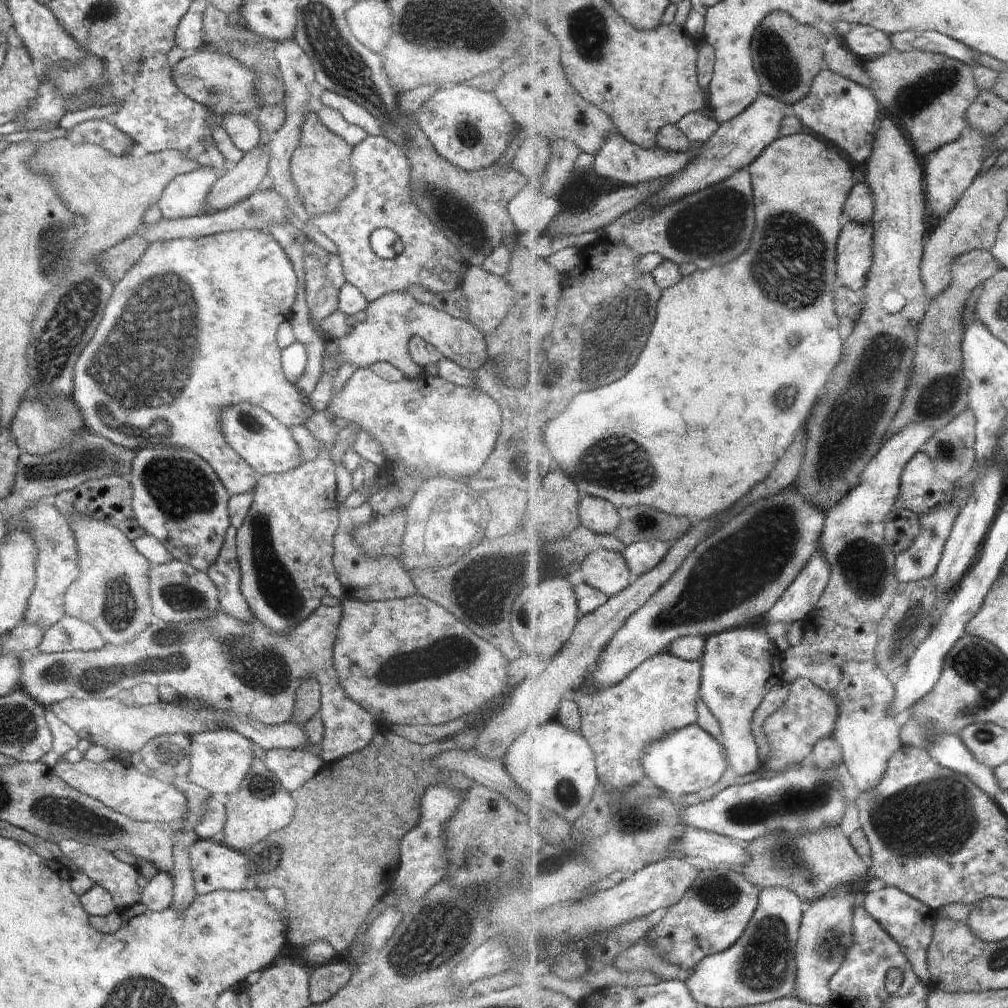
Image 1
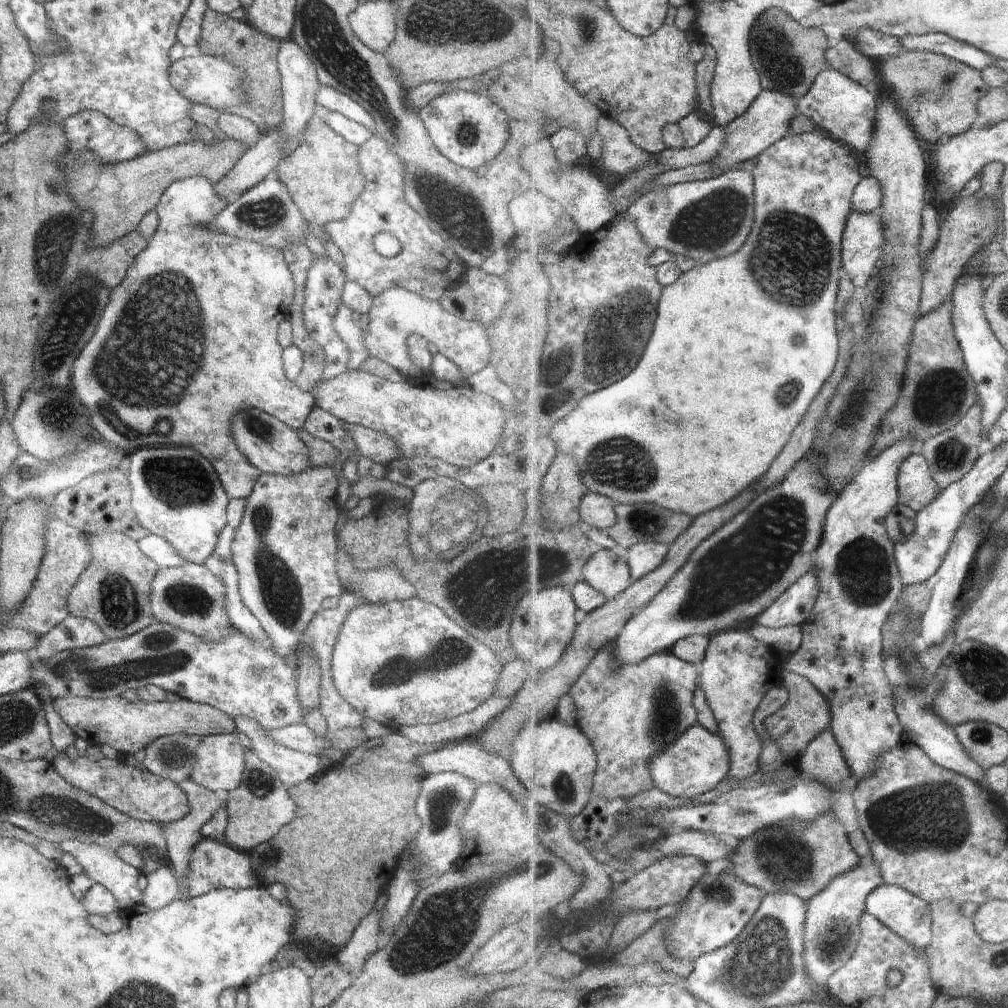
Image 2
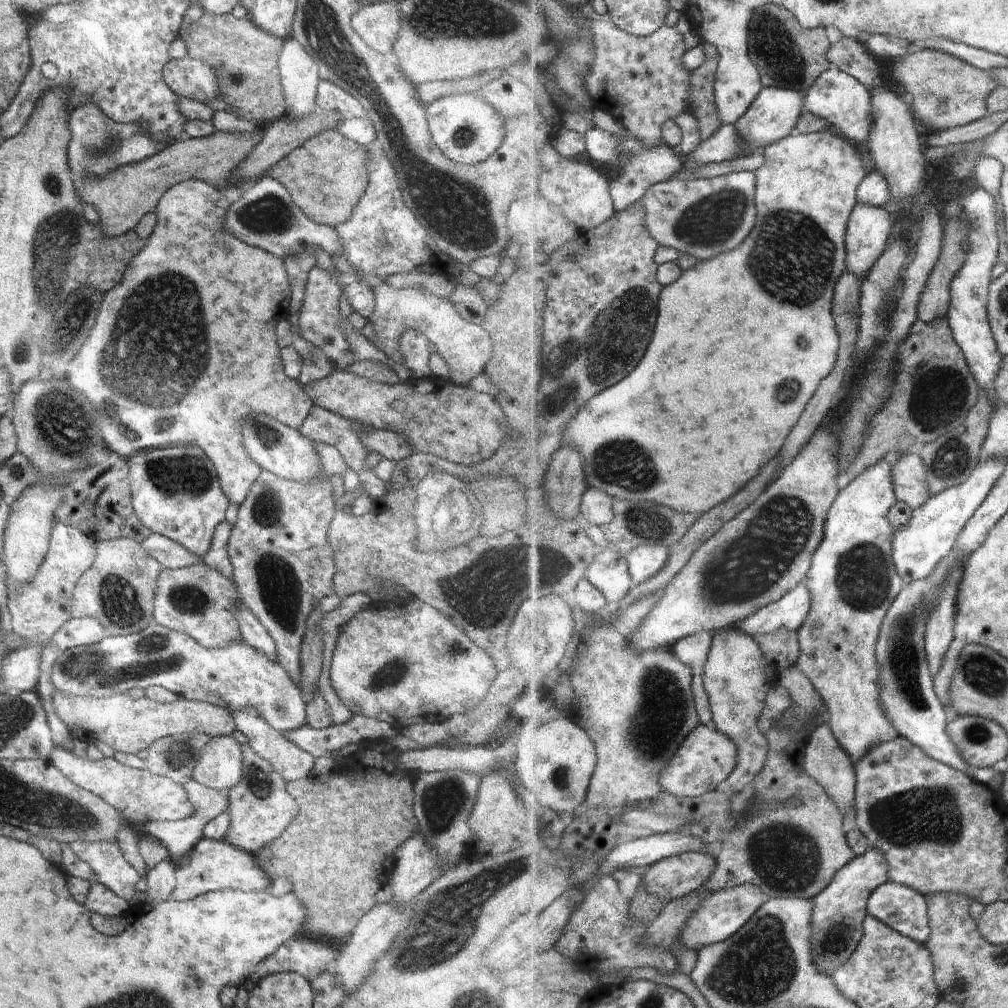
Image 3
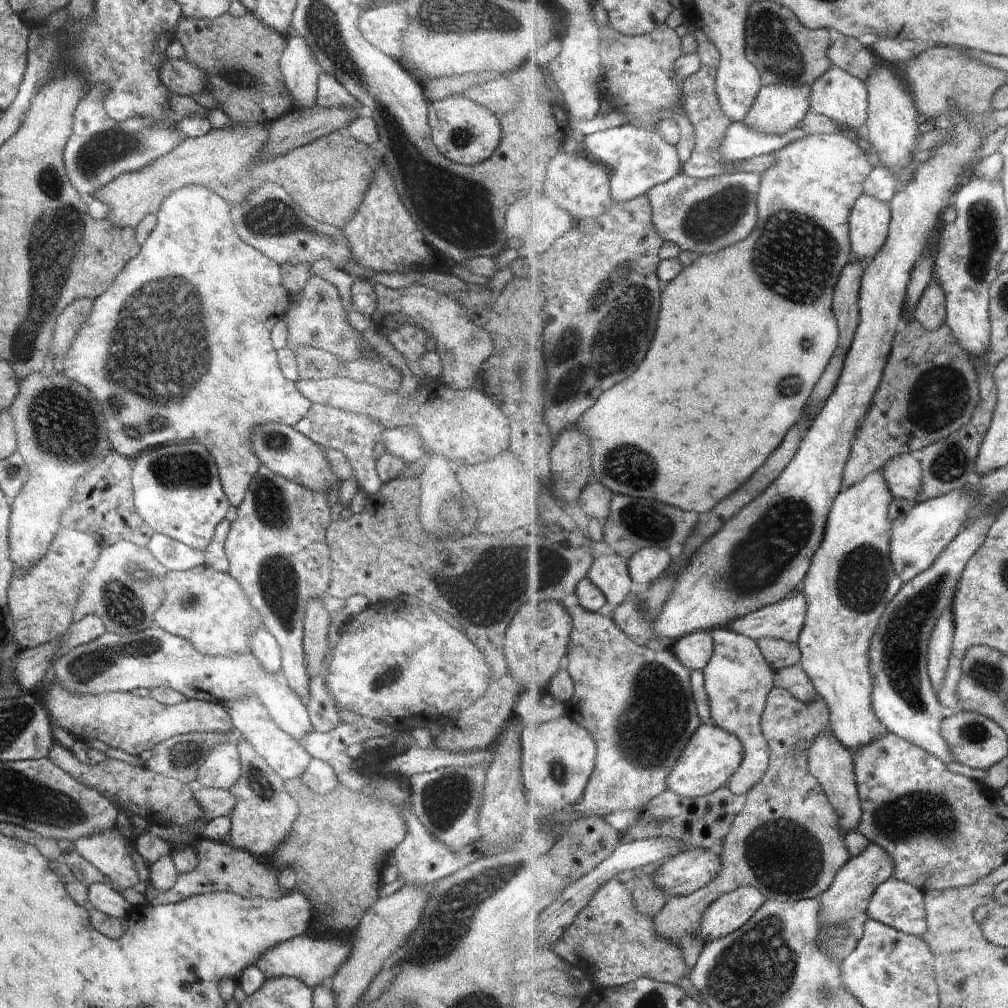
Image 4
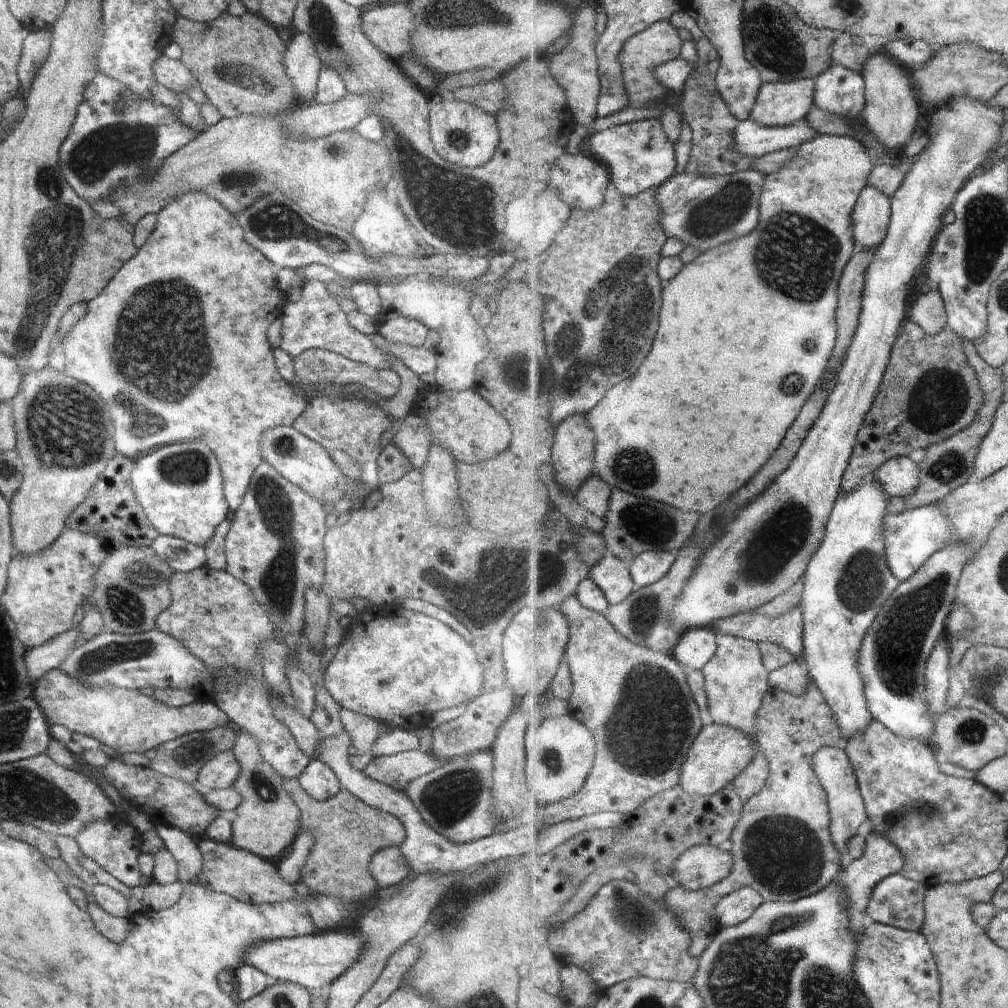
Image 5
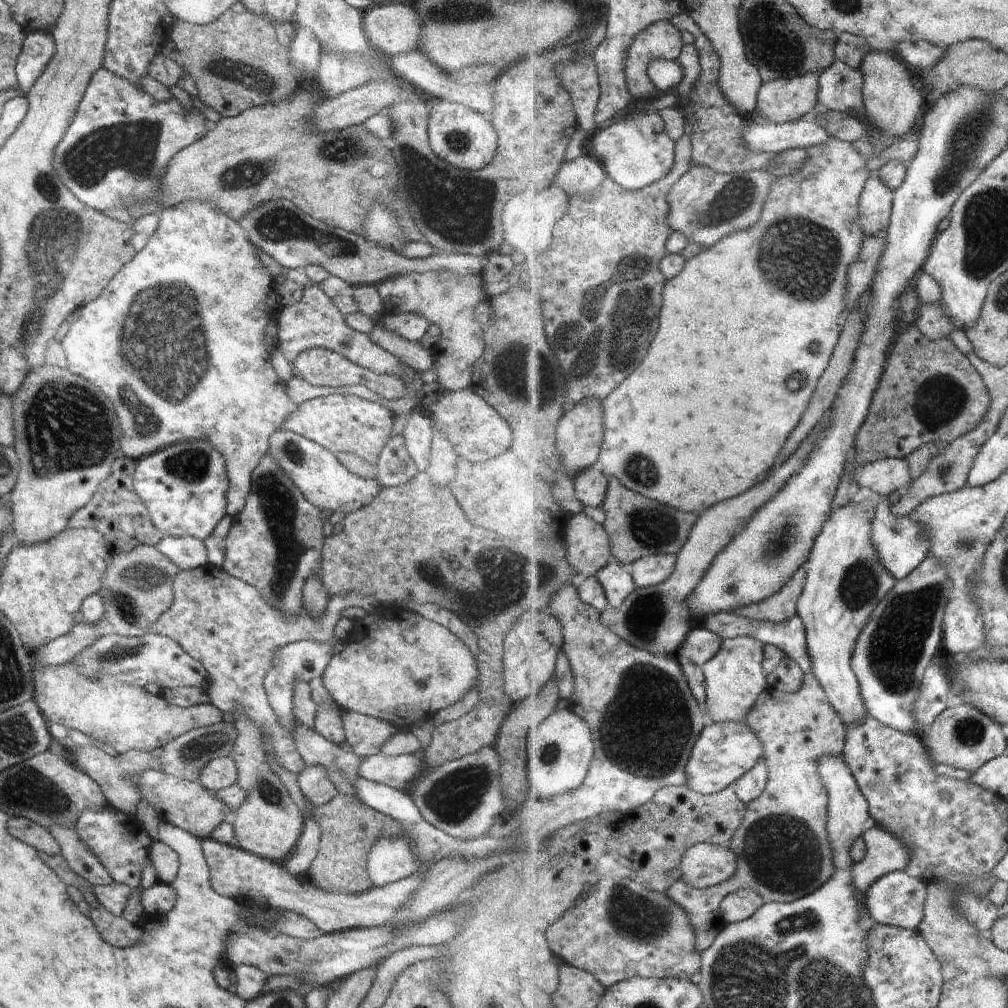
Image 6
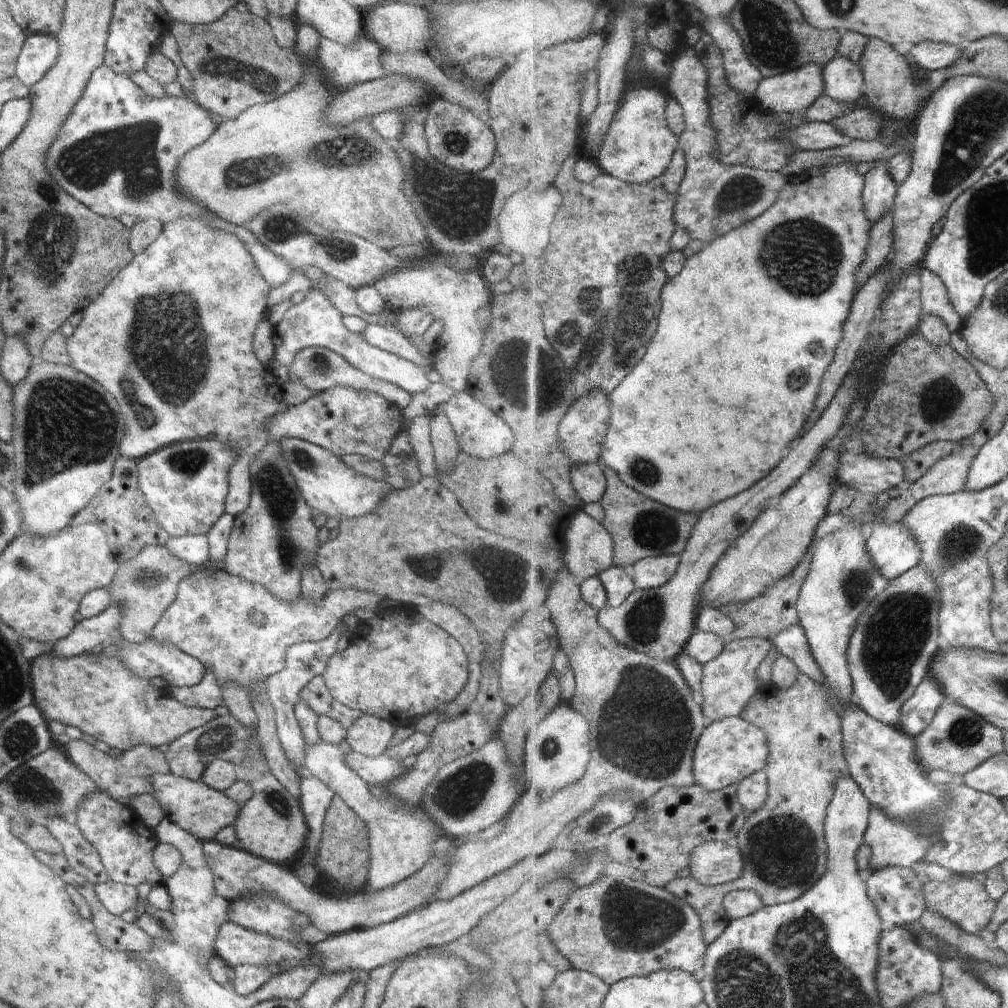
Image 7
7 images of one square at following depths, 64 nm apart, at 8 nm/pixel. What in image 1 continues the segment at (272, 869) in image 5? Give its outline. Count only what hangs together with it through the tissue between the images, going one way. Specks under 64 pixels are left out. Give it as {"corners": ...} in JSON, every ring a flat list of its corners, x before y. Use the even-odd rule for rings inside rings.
{"corners":[[198,839,187,850,198,896,247,888,247,861,242,852,227,848,218,839]]}

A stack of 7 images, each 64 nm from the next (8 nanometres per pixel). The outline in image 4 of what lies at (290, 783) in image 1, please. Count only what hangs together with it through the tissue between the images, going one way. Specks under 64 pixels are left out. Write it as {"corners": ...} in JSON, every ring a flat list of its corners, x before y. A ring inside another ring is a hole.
{"corners":[[256,697,239,699,230,703,222,703,228,715,232,718,233,726,242,733,242,737,254,748,260,756,284,781,300,779,313,760,310,754,301,748,288,734,278,729,267,715,264,706]]}

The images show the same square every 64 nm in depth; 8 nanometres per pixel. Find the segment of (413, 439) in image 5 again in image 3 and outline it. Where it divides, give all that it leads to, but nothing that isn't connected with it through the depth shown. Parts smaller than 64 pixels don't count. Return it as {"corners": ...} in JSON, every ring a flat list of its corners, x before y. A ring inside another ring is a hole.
{"corners":[[379,429,368,431,363,442,370,453,376,452,382,459,394,462,409,458,412,454,412,448,407,444,405,437,394,432]]}

